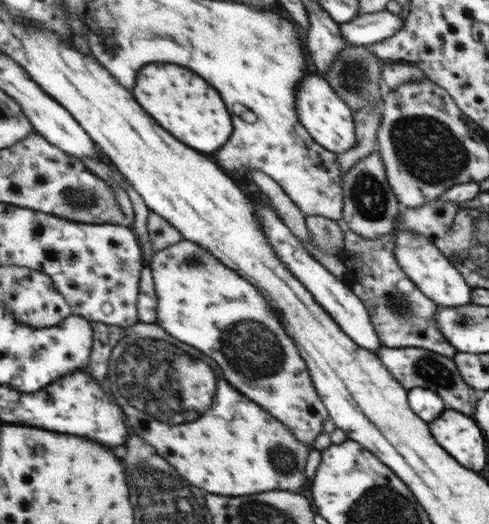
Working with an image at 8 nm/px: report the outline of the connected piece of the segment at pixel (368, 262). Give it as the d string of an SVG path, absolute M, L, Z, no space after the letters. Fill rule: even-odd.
M349 228L344 233L345 244L340 259L346 267L346 272L341 280L364 303L383 346L426 348L453 359L458 350L437 326L439 305L411 281L398 263L395 252L397 232L383 234L376 240L366 240L366 237Z

